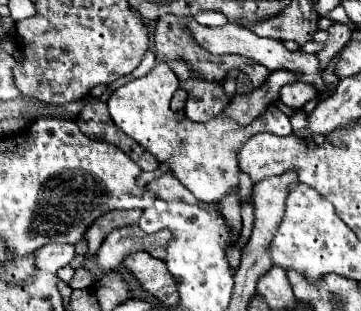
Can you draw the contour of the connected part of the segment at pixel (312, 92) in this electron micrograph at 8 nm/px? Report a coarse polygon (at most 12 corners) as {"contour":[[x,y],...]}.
{"contour":[[302,80],[282,86],[280,100],[302,108],[318,98],[316,86]]}

